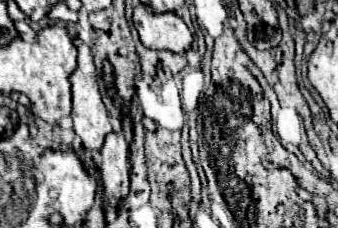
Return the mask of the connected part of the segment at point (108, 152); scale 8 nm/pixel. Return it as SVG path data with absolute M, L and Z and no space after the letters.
M113 131L107 135L105 145L101 149L101 181L103 181L103 193L107 205L107 199L123 199L129 193L129 159L127 159L129 145L123 137L123 131Z

